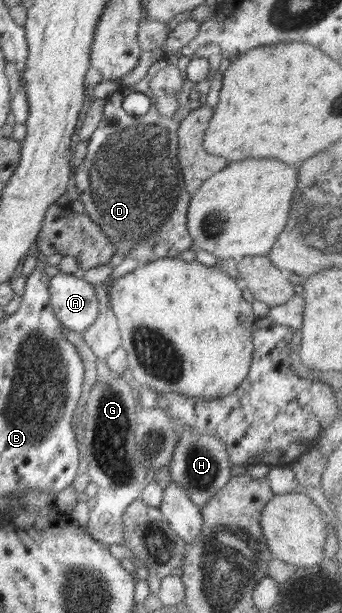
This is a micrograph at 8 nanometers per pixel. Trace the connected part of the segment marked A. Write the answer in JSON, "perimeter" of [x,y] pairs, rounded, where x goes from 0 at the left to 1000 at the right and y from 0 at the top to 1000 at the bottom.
{"perimeter":[[[175,442],[143,455],[146,494],[173,525],[225,543],[240,543],[278,525],[287,486],[266,462],[228,449]]]}

